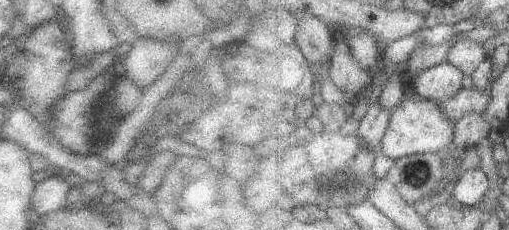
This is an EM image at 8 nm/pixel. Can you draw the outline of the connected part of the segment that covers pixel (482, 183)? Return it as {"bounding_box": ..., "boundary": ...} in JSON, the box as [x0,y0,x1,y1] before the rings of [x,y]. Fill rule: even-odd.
{"bounding_box":[453,170,492,205],"boundary":[[[469,170],[459,178],[453,196],[465,205],[479,204],[489,194],[492,180],[484,170]]]}

